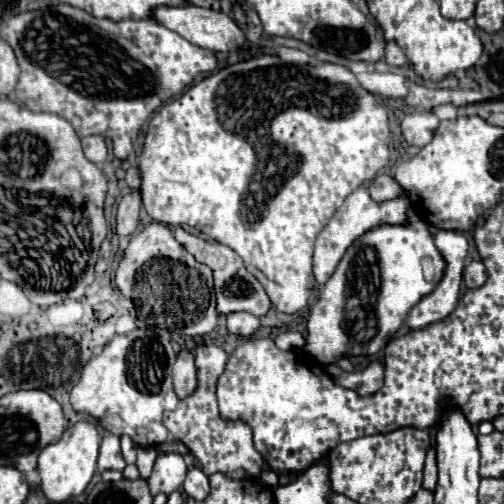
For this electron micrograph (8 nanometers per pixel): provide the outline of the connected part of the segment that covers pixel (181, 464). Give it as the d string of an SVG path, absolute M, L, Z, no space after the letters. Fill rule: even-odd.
M157 450L155 466L147 482L151 490L165 490L165 494L171 494L173 490L181 488L185 476L187 476L187 464L181 454Z

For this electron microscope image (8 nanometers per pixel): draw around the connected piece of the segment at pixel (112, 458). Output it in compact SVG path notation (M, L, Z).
M105 436L101 442L101 450L99 450L99 460L97 460L97 468L99 472L105 470L123 470L127 466L121 448L119 448L119 438L117 436Z

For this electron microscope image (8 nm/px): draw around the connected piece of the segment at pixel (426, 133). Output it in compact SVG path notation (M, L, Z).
M413 112L403 118L401 132L403 132L403 138L407 140L407 144L421 148L431 142L437 126L439 126L439 118L435 114Z

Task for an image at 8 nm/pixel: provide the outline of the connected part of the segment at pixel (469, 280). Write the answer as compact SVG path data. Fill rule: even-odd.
M471 262L463 270L463 282L467 288L479 288L485 284L485 280L487 280L487 272L485 272L485 266L481 262Z

